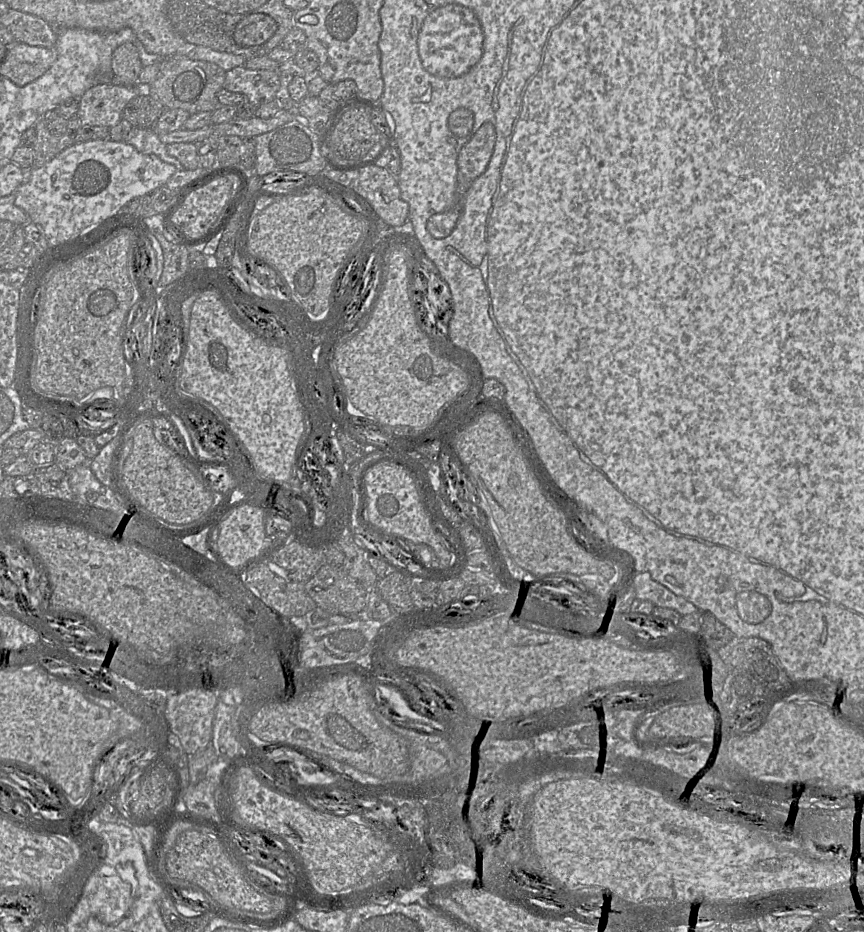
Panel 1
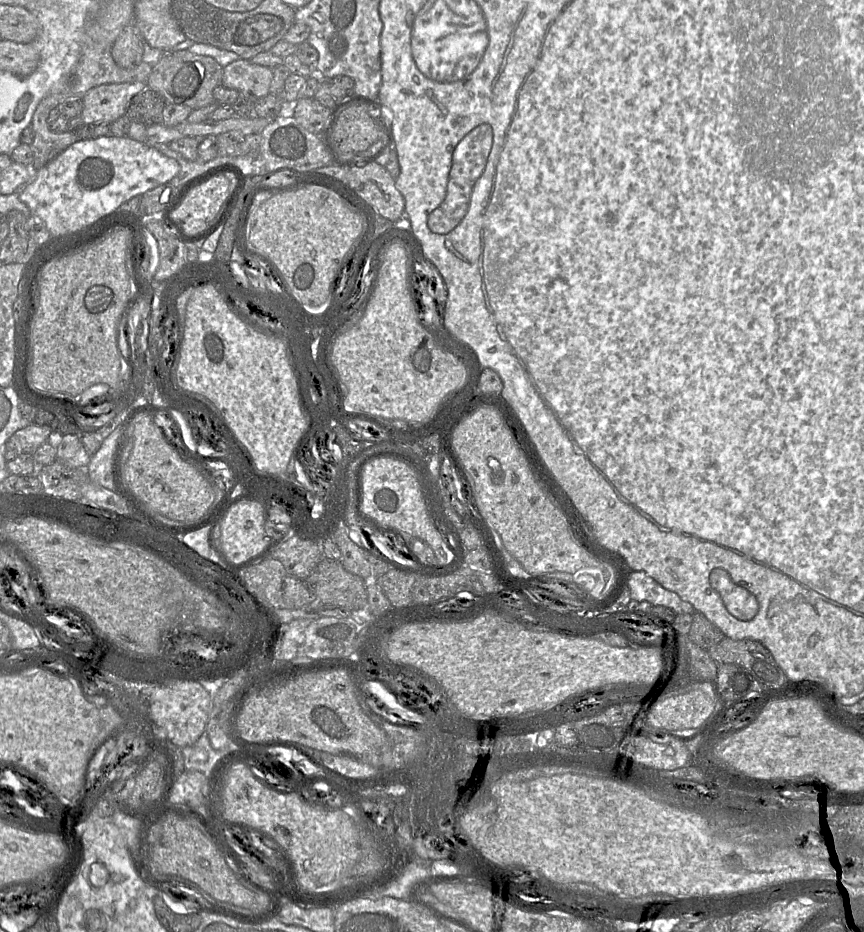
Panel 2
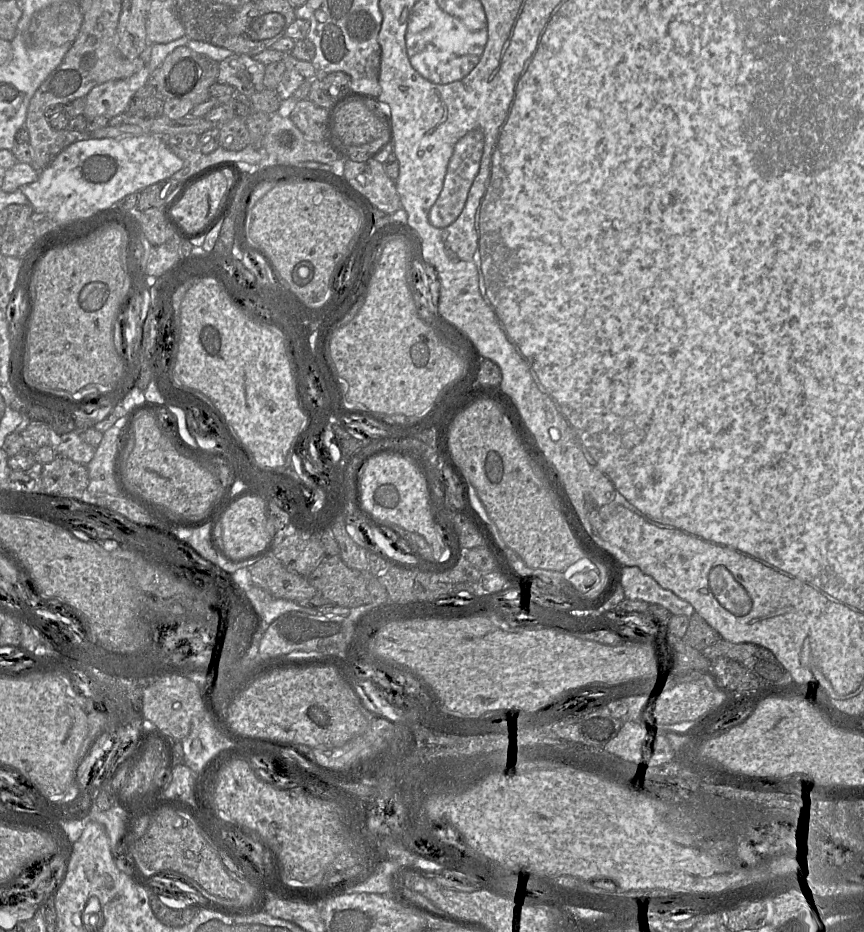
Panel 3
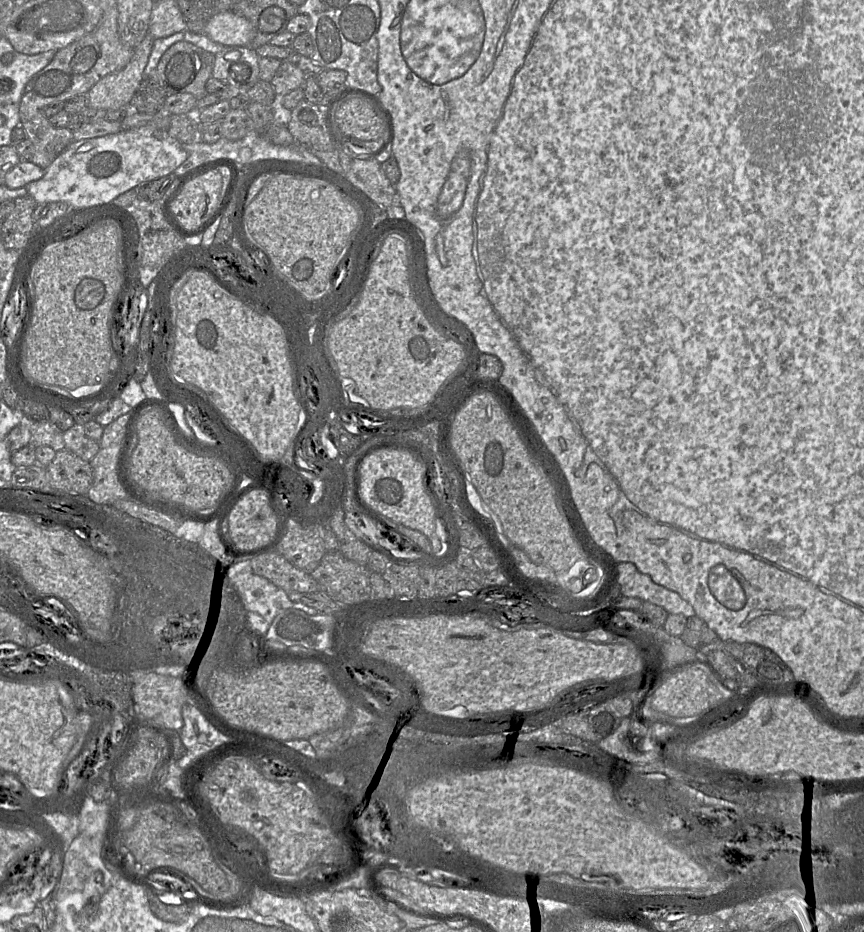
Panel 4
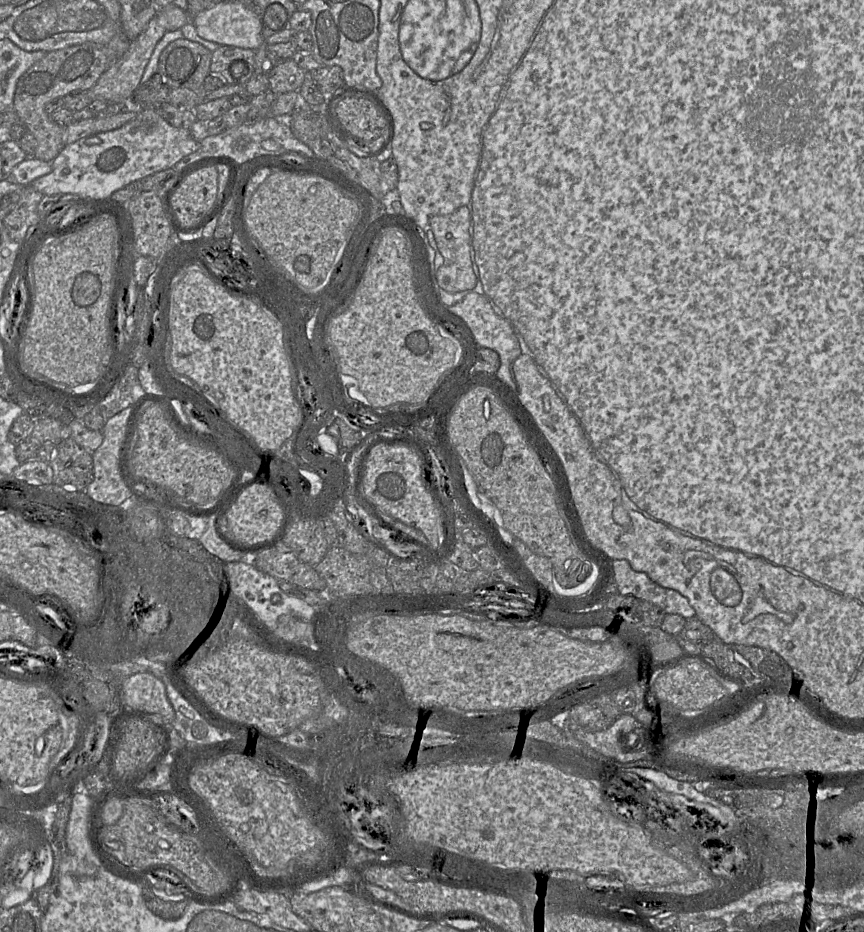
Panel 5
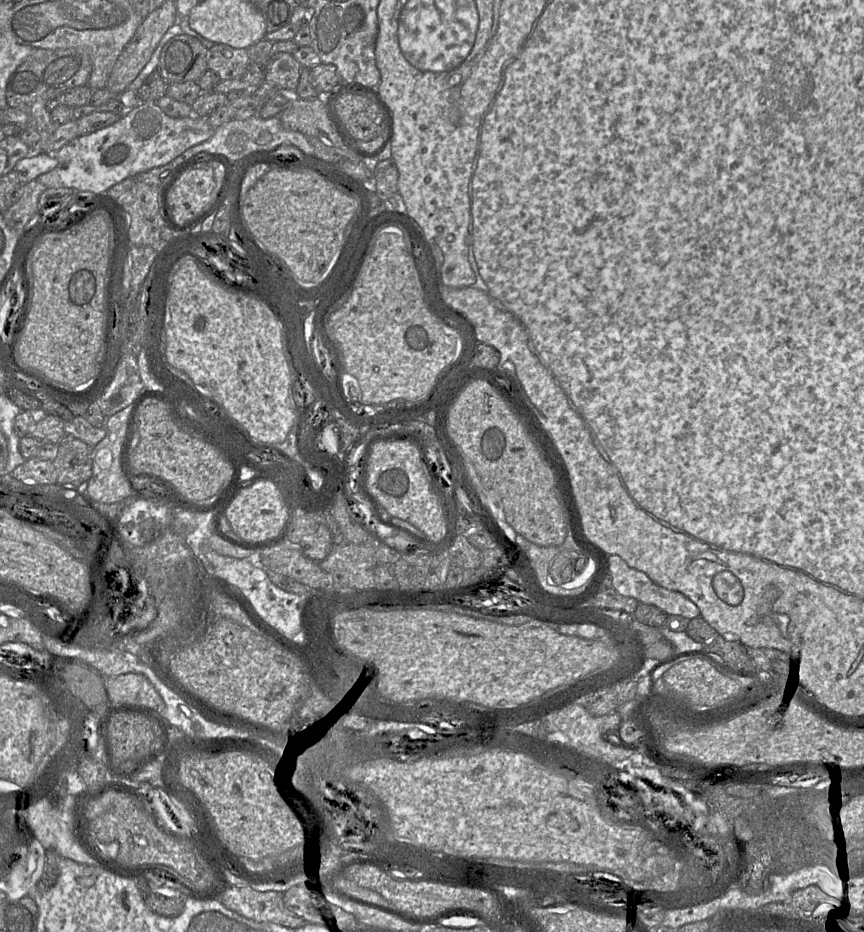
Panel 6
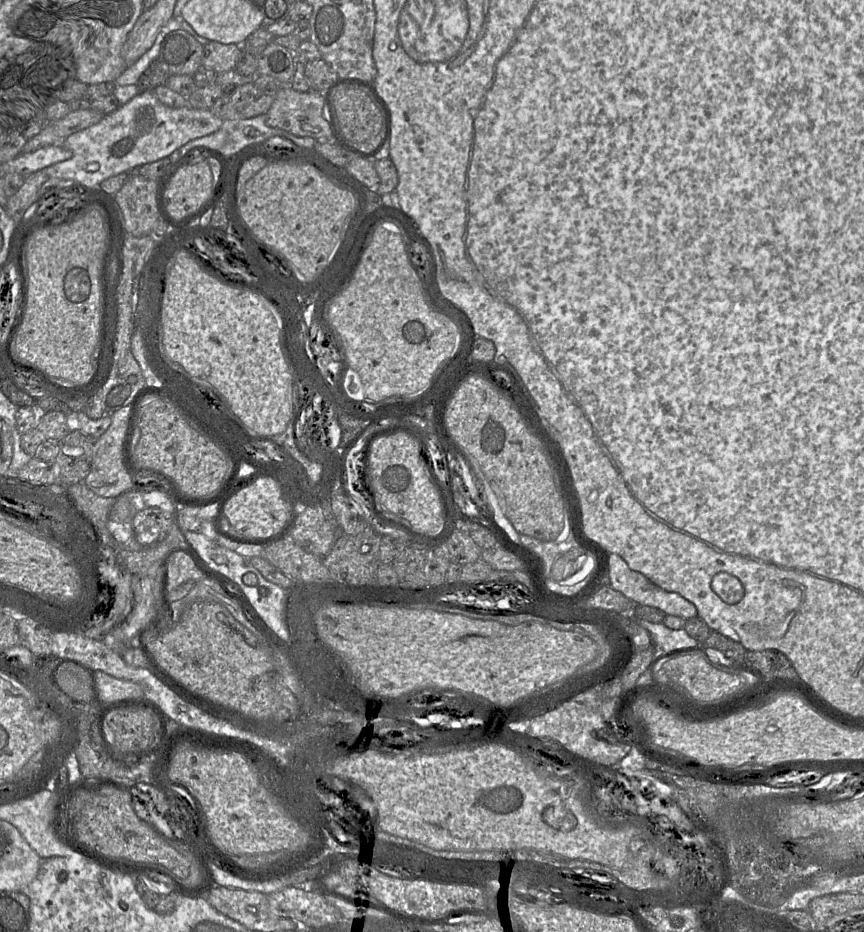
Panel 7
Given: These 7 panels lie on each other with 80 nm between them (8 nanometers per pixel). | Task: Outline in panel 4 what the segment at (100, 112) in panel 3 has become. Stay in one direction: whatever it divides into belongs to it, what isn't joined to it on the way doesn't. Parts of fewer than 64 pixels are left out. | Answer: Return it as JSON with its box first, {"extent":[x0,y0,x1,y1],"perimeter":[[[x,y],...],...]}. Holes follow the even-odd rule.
{"extent":[87,34,154,110],"perimeter":[[[147,34],[123,69],[106,75],[91,87],[87,93],[90,107],[117,110],[130,103],[143,81],[154,40]]]}

